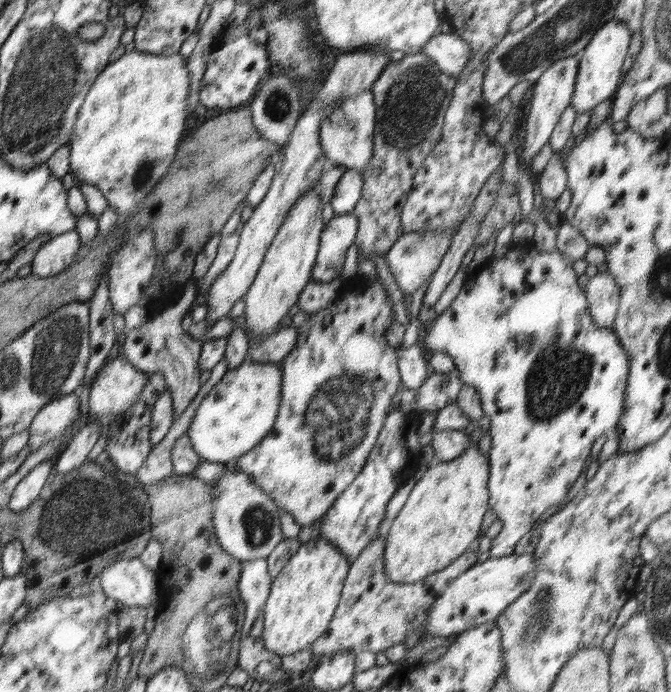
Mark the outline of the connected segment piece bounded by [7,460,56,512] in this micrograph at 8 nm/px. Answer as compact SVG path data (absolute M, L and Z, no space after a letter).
M55 460L44 461L28 471L11 494L7 504L10 511L26 510L33 505L33 502L40 497L49 476L54 472L55 464Z

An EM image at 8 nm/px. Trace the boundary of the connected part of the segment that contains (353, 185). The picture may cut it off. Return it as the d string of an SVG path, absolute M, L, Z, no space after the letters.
M347 169L340 177L330 204L335 215L353 213L356 204L360 201L363 189L363 174L356 169Z

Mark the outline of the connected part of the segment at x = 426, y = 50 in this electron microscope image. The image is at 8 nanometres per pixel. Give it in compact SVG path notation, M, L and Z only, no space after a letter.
M438 32L424 46L420 53L430 58L442 73L458 77L466 64L470 63L470 45L452 32Z

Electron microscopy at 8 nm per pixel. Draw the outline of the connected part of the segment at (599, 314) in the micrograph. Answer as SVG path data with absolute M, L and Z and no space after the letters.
M608 272L583 279L588 311L597 327L610 327L619 307L620 287Z

